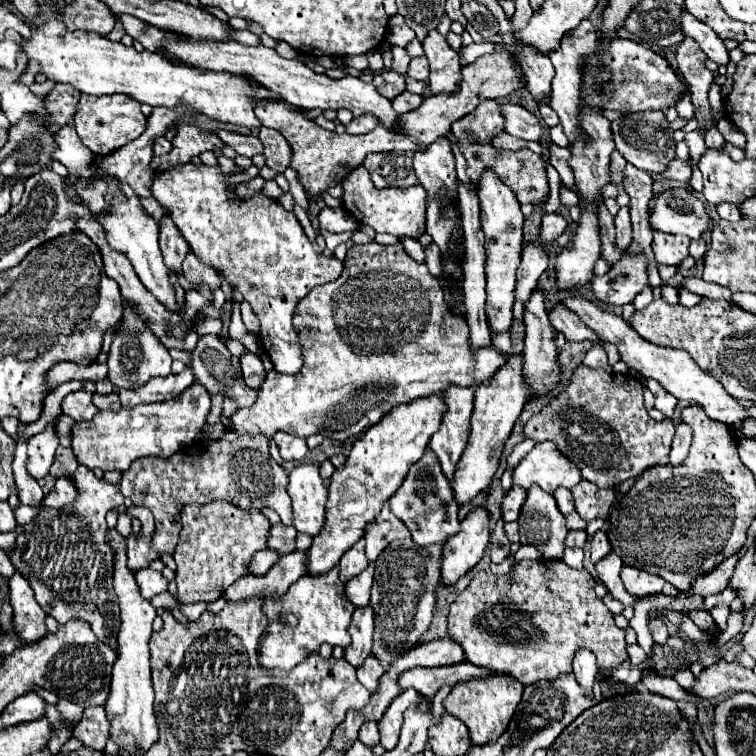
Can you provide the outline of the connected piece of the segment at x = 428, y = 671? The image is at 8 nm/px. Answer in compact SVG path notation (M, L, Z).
M461 662L455 666L441 666L441 668L413 668L399 676L397 684L401 690L415 688L421 696L435 696L443 684L457 684L471 678L485 678L491 676L493 670L475 666L471 662Z

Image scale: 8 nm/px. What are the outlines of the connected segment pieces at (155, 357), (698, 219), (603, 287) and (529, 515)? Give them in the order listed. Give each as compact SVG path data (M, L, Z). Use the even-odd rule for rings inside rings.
M125 304L123 320L119 324L119 332L113 338L107 364L109 364L109 376L107 378L117 388L139 388L155 376L169 376L171 374L171 356L169 356L167 348L141 322L137 312L129 304Z
M669 188L655 198L649 210L651 230L699 238L709 226L709 214L693 194L683 188Z
M625 254L623 260L613 266L605 276L595 276L591 290L597 302L611 306L623 306L647 286L647 258L643 254Z
M537 484L527 490L519 514L521 544L531 544L543 552L545 560L559 560L565 550L565 516L557 510L553 494L543 492Z

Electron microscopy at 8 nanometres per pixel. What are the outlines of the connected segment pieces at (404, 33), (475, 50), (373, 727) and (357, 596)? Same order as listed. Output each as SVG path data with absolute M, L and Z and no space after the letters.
M405 23L400 27L390 28L389 35L387 35L387 41L391 45L405 48L415 37L414 31Z
M471 43L470 45L464 47L460 53L460 64L462 66L469 65L473 63L477 58L485 54L490 54L494 52L494 45L492 43Z
M367 722L363 724L363 728L359 730L359 740L365 746L377 746L379 744L379 730L377 730L377 722Z
M371 562L371 564L367 566L367 570L363 570L359 576L353 578L353 582L347 584L347 598L349 598L355 606L367 606L367 604L369 604L371 584L373 584L373 572L375 572L375 564Z

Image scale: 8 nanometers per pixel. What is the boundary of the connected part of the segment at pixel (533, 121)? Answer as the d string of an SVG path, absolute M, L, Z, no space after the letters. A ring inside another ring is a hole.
M501 104L501 116L505 118L505 132L511 136L525 140L541 140L545 136L541 120L519 104Z

